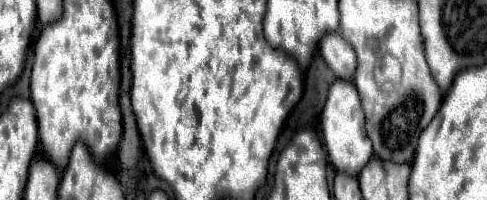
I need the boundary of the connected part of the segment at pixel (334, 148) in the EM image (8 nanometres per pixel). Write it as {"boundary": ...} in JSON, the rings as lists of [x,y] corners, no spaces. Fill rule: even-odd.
{"boundary":[[[334,80],[328,88],[328,98],[322,110],[322,134],[324,144],[328,150],[328,156],[336,170],[342,170],[346,174],[356,176],[360,172],[360,166],[372,158],[372,144],[368,142],[366,130],[364,130],[364,110],[360,94],[352,80]]]}

